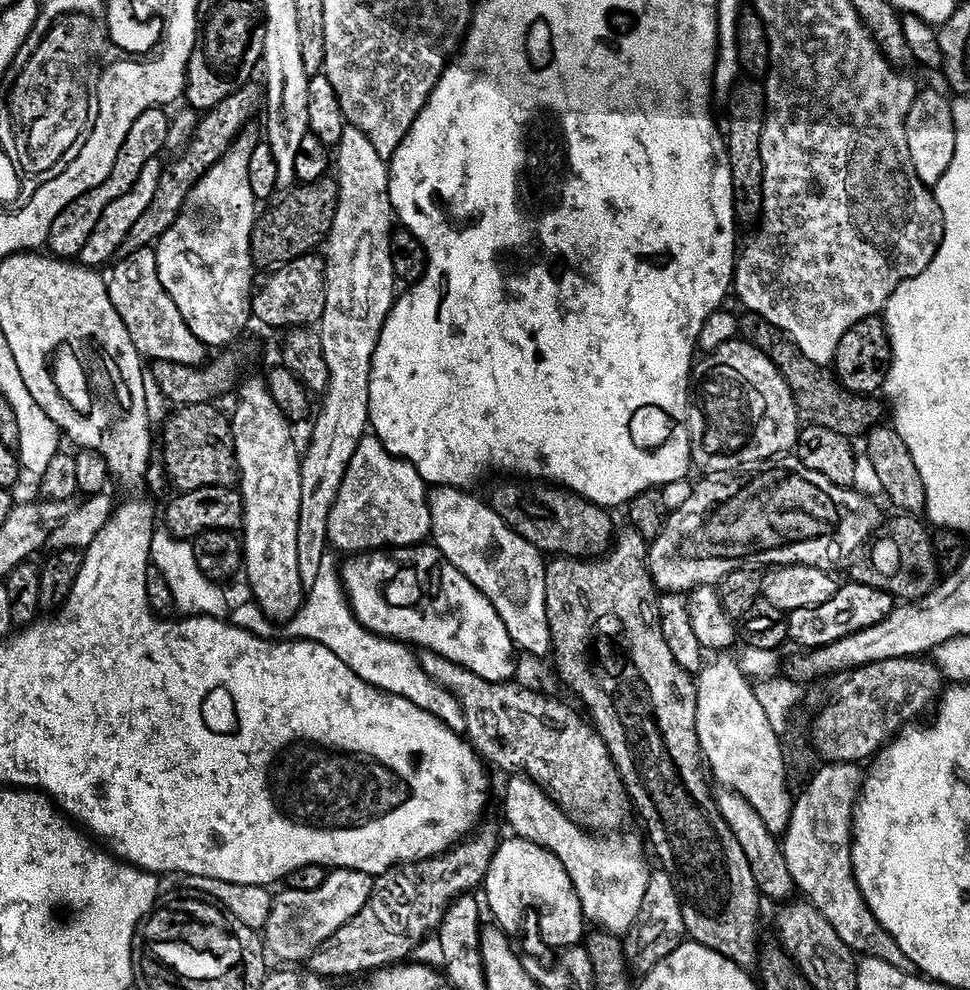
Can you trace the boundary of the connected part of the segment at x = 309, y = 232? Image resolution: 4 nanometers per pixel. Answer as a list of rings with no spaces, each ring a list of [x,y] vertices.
[[[325,178],[309,184],[297,183],[283,195],[273,208],[268,208],[265,212],[263,209],[257,215],[256,224],[252,228],[252,263],[260,270],[271,270],[308,252],[316,252],[326,240],[334,220],[338,202],[335,179]]]

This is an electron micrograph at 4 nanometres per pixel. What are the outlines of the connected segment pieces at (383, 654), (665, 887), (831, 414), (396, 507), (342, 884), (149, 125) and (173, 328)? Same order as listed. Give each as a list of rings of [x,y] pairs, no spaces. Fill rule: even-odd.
[[[332,550],[322,554],[318,578],[314,586],[306,591],[300,609],[289,620],[283,621],[283,635],[290,640],[313,640],[326,646],[326,650],[334,650],[334,654],[338,654],[338,658],[342,658],[342,662],[346,662],[346,666],[350,666],[350,670],[354,670],[354,674],[367,684],[414,702],[414,706],[434,714],[434,718],[443,724],[455,725],[458,720],[456,699],[448,689],[431,680],[426,670],[422,670],[413,649],[399,639],[387,640],[379,636],[379,631],[358,622],[352,607],[348,605],[348,596],[344,592],[344,583],[340,581],[340,569],[335,555],[337,553]]]
[[[663,870],[649,871],[646,894],[642,894],[642,906],[622,940],[629,969],[636,974],[650,971],[658,962],[662,962],[662,958],[666,958],[666,954],[670,954],[670,950],[684,943],[685,939],[682,906],[672,877]]]
[[[745,311],[738,320],[738,336],[739,339],[750,342],[750,346],[768,353],[774,366],[778,366],[782,378],[786,378],[786,386],[790,386],[796,411],[807,423],[826,426],[826,430],[834,430],[849,438],[856,438],[859,432],[860,435],[867,433],[868,429],[881,423],[880,404],[876,398],[846,391],[825,365],[810,362],[810,358],[798,350],[795,342],[787,339],[773,324],[766,322],[766,318]]]
[[[365,434],[349,460],[348,468],[341,480],[341,488],[329,514],[328,538],[331,547],[341,553],[344,551],[344,554],[355,554],[385,548],[406,548],[427,541],[429,536],[430,506],[424,479],[409,460],[390,454],[375,434]]]
[[[332,868],[318,890],[294,890],[282,888],[272,896],[268,918],[262,929],[265,949],[286,962],[307,961],[315,948],[322,946],[338,926],[342,926],[358,910],[372,893],[373,877],[353,868]]]
[[[160,106],[142,110],[142,114],[138,114],[138,118],[134,118],[130,130],[126,130],[126,138],[122,138],[122,146],[118,146],[118,158],[114,158],[114,166],[110,166],[110,174],[106,174],[106,178],[102,178],[102,182],[98,182],[98,186],[94,186],[90,190],[86,190],[86,194],[74,198],[74,202],[65,206],[58,214],[58,218],[54,218],[54,222],[50,222],[50,234],[46,248],[51,255],[57,258],[79,257],[82,245],[86,243],[86,238],[90,238],[90,233],[94,231],[94,225],[98,223],[102,210],[106,210],[106,206],[110,206],[110,202],[114,202],[114,198],[126,194],[126,190],[130,190],[130,186],[134,186],[134,181],[138,178],[142,166],[146,166],[146,162],[157,159],[161,155],[159,152],[165,151],[168,143],[169,119],[169,113]]]
[[[151,247],[139,248],[117,259],[111,268],[112,273],[106,276],[108,297],[114,302],[114,310],[118,310],[118,318],[122,318],[126,334],[130,334],[130,342],[134,342],[141,357],[149,361],[168,359],[188,365],[204,364],[206,345],[190,334],[182,314],[178,314],[178,306],[174,306],[174,298],[170,298],[170,294],[162,290],[162,282],[158,282],[155,251]]]

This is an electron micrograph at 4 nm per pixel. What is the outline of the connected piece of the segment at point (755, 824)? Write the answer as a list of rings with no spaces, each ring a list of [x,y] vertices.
[[[720,786],[715,789],[714,799],[726,826],[730,826],[734,838],[738,838],[738,846],[742,846],[742,854],[746,854],[746,862],[750,862],[750,874],[754,874],[754,882],[761,897],[768,899],[769,896],[772,900],[780,900],[779,902],[787,901],[793,895],[791,892],[794,892],[794,885],[790,870],[786,867],[781,841],[766,826],[766,822],[758,818],[758,812],[750,806],[750,802],[746,802],[746,798],[742,798],[742,794],[732,788]]]

